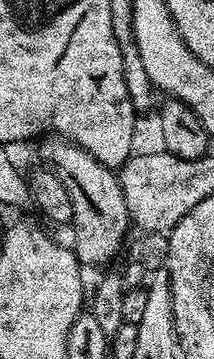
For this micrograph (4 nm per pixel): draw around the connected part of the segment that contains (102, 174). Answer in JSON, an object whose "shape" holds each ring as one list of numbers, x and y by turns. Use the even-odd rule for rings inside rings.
{"shape":[[45,137,38,143,41,143,37,147,37,155,41,158,38,160,53,171,55,177,63,181,63,189,71,193,71,247,78,263,89,268,101,267,104,263,111,262,120,253,121,246,125,243,125,234,131,231,127,201,123,197,121,181,114,168,103,166,82,147,70,143,67,139]]}

